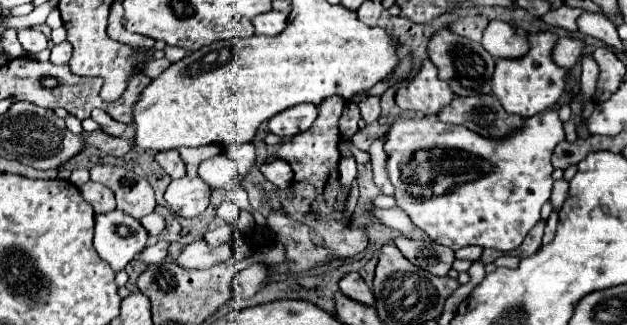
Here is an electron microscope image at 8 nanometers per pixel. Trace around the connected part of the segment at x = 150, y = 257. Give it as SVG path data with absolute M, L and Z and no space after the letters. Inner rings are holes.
M155 241L155 243L149 243L145 247L145 251L141 251L137 255L137 259L141 259L145 265L151 265L151 263L161 263L165 257L167 257L167 245L165 241Z

